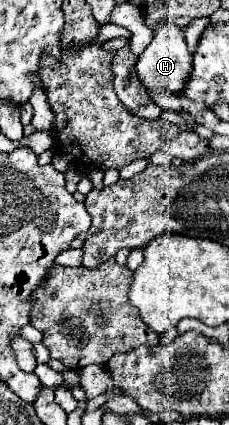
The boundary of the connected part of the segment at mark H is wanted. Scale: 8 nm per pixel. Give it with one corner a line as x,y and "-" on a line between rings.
164,24
154,30
154,40
150,46
140,54
138,64
136,64
138,76
146,90
150,94
166,94
166,96
180,96
186,86
186,76
190,76
192,70
192,56
186,48
184,34
178,26
174,24

